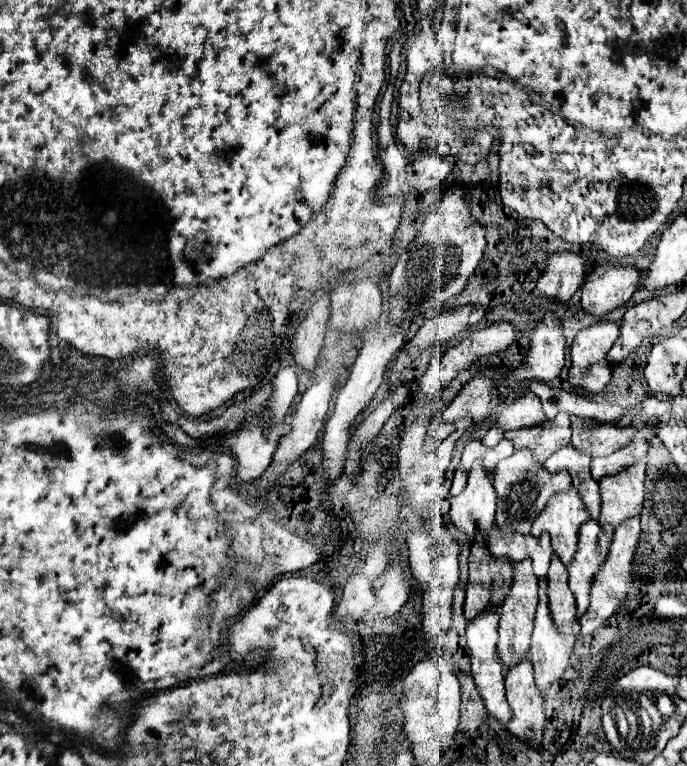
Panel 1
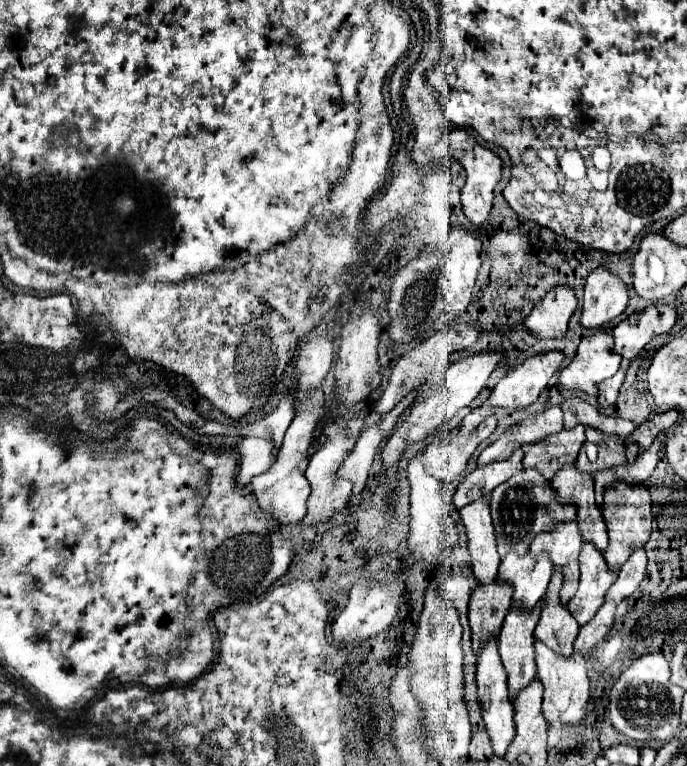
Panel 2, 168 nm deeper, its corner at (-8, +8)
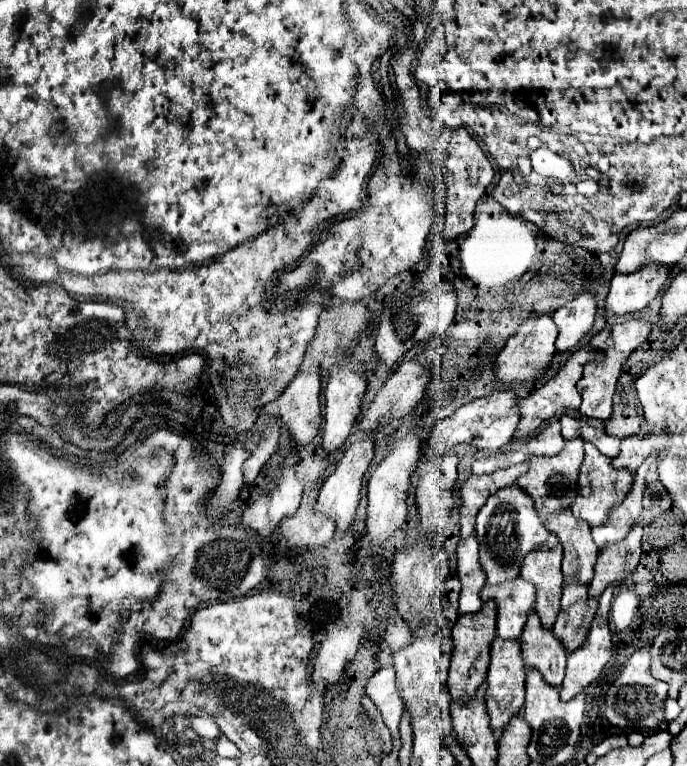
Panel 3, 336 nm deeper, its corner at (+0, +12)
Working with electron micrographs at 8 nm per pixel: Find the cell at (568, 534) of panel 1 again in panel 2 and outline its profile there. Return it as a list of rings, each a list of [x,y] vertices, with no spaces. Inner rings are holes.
[[[574,519],[568,523],[556,523],[556,527],[552,527],[550,531],[536,535],[536,539],[530,545],[530,551],[534,555],[540,551],[546,551],[550,555],[550,561],[562,567],[564,571],[564,585],[560,591],[562,603],[568,603],[578,587],[578,579],[580,579],[578,555],[582,549],[580,535],[582,535],[580,523]]]

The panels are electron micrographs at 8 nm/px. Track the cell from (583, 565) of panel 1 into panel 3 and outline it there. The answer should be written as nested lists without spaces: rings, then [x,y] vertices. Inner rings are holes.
[[[568,583],[564,587],[560,611],[552,627],[552,633],[566,649],[566,655],[572,655],[576,649],[584,645],[596,609],[598,599],[590,599],[586,587],[576,587],[576,583]]]

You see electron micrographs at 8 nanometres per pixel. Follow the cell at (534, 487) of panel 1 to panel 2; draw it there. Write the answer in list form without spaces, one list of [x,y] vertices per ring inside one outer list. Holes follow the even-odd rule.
[[[524,467],[520,473],[512,475],[512,479],[496,487],[490,499],[490,507],[498,537],[498,551],[502,557],[508,551],[516,551],[516,553],[528,551],[532,539],[540,531],[550,531],[550,527],[554,527],[554,523],[558,521],[576,519],[576,509],[578,509],[574,501],[560,503],[552,485],[534,467]]]

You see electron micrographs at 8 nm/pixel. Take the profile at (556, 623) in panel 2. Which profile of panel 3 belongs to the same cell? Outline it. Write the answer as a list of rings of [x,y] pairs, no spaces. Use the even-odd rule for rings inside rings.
[[[536,611],[528,615],[528,623],[520,635],[522,645],[522,661],[526,667],[536,669],[542,673],[542,679],[552,685],[560,687],[566,669],[566,655],[552,631],[544,631],[540,627],[540,619],[536,619]]]

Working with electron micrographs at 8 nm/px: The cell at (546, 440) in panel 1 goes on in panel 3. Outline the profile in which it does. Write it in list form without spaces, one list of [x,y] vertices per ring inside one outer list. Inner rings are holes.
[[[572,439],[566,441],[564,451],[558,453],[556,457],[534,457],[528,465],[528,473],[516,481],[516,485],[532,497],[534,509],[542,521],[546,521],[550,513],[560,513],[564,509],[570,509],[572,503],[576,501],[576,481],[582,459],[584,459],[584,443],[580,439]]]

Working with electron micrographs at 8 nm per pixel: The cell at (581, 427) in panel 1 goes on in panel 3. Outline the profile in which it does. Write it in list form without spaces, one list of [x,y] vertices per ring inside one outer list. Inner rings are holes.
[[[584,443],[586,457],[580,467],[580,479],[578,479],[578,497],[576,505],[572,505],[572,513],[576,519],[588,523],[588,527],[600,527],[608,521],[610,509],[618,507],[624,499],[624,493],[630,491],[628,487],[628,473],[626,471],[616,471],[612,467],[612,459],[602,455],[592,443]]]

